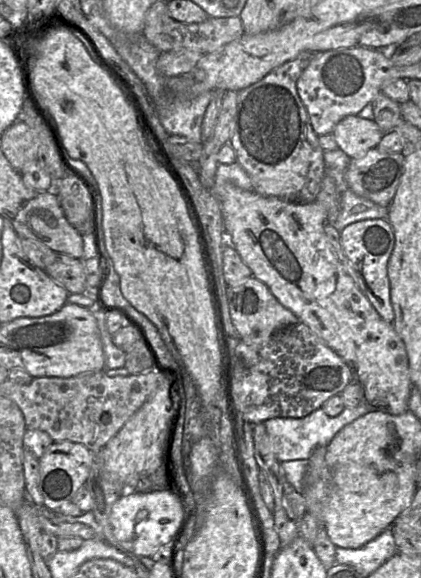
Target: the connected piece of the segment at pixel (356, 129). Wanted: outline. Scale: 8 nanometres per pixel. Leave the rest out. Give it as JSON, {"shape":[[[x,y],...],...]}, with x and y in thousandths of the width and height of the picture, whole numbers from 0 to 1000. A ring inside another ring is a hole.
{"shape":[[[827,199],[798,215],[786,232],[803,256],[836,275],[895,254],[912,228],[888,208]]]}

